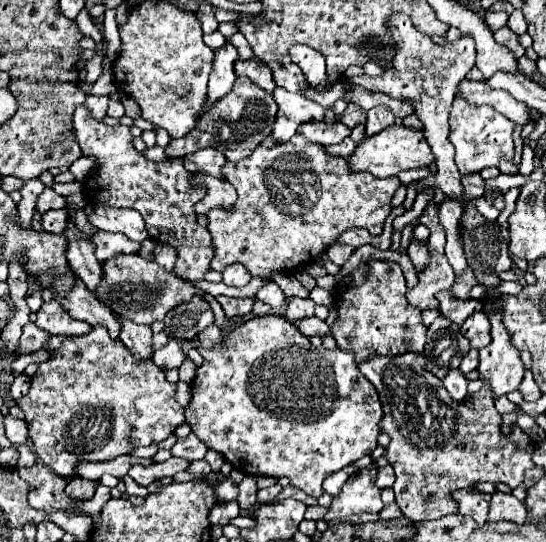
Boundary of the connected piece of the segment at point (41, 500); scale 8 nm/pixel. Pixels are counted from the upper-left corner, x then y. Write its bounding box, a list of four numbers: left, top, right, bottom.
[18,462,88,516]

